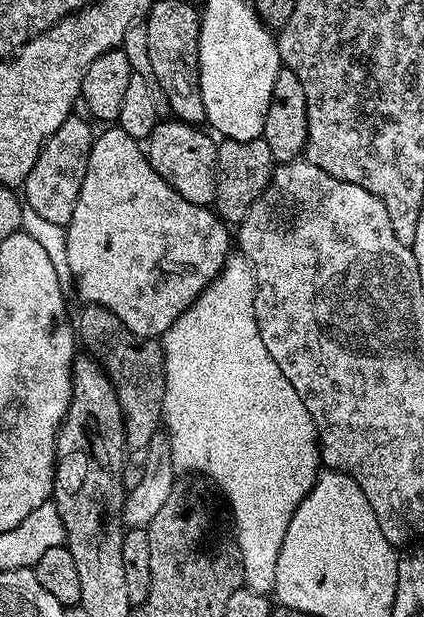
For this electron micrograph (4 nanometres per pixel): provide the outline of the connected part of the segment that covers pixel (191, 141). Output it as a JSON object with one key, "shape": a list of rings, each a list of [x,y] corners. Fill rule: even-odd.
{"shape":[[[169,119],[159,122],[149,140],[145,141],[144,151],[152,170],[156,170],[156,174],[160,174],[160,178],[180,194],[180,198],[193,204],[213,205],[218,185],[218,144],[215,137],[209,131],[201,132],[203,129],[199,125]]]}

